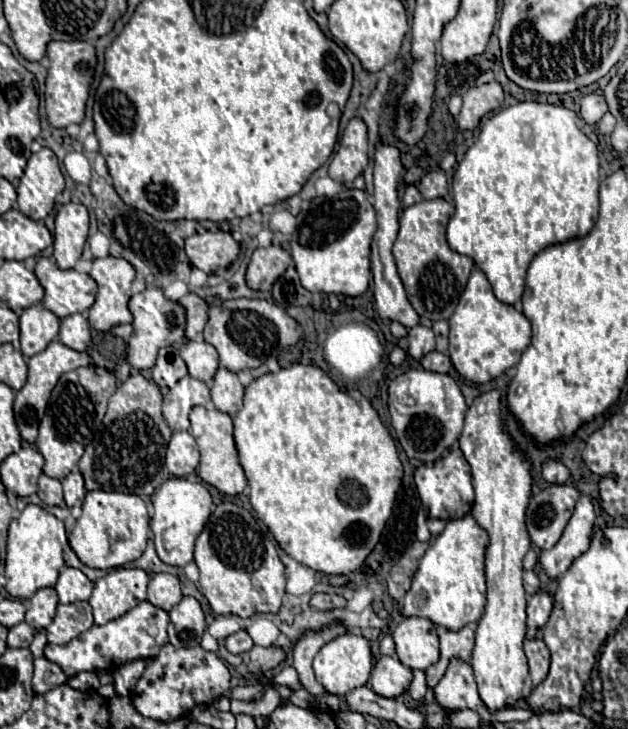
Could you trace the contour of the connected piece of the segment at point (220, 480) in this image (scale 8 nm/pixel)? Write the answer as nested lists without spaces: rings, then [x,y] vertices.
[[[192,407],[190,411],[190,435],[194,435],[198,449],[200,449],[200,467],[198,475],[214,485],[218,491],[226,495],[238,495],[246,487],[246,475],[238,463],[238,451],[234,445],[234,427],[230,415],[218,411],[218,409],[206,409],[206,407]]]

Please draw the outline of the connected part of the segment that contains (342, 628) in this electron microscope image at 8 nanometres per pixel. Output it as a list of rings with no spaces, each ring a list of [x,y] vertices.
[[[334,621],[332,625],[320,627],[320,629],[308,629],[304,631],[294,647],[292,647],[292,667],[298,671],[300,685],[310,693],[310,695],[324,695],[326,689],[316,681],[314,671],[312,671],[312,659],[316,651],[326,645],[330,639],[348,633],[348,627],[344,621]]]

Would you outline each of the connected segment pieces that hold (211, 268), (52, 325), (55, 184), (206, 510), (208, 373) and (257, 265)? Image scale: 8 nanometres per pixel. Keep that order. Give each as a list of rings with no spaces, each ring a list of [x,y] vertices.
[[[226,231],[196,233],[186,239],[186,255],[204,273],[216,273],[238,257],[240,245]]]
[[[36,303],[20,315],[20,345],[24,357],[36,355],[58,337],[60,319],[42,303]]]
[[[42,149],[28,159],[24,175],[16,187],[18,209],[34,219],[42,221],[52,211],[56,197],[64,189],[64,177],[56,155],[50,149]]]
[[[172,477],[152,493],[152,505],[154,505],[154,517],[150,521],[150,527],[154,531],[158,557],[168,565],[184,567],[194,559],[194,541],[200,535],[206,519],[210,517],[212,497],[208,489],[184,477]]]
[[[186,341],[180,347],[180,355],[186,361],[188,373],[194,379],[204,381],[210,385],[214,381],[214,373],[218,369],[218,353],[216,349],[206,341]]]
[[[280,245],[258,247],[246,271],[246,285],[252,291],[270,291],[274,281],[290,267],[290,253]]]

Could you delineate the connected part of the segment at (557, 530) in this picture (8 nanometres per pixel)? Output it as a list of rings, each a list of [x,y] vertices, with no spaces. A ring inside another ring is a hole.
[[[550,485],[530,499],[526,527],[534,547],[550,549],[558,543],[578,497],[580,491],[572,485]]]

